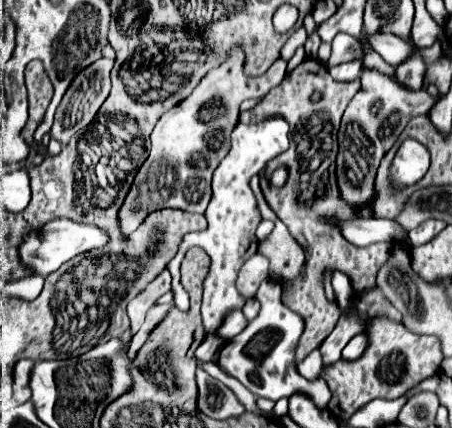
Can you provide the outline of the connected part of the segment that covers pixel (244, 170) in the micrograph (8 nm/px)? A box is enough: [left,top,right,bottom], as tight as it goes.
[168,117,288,335]

